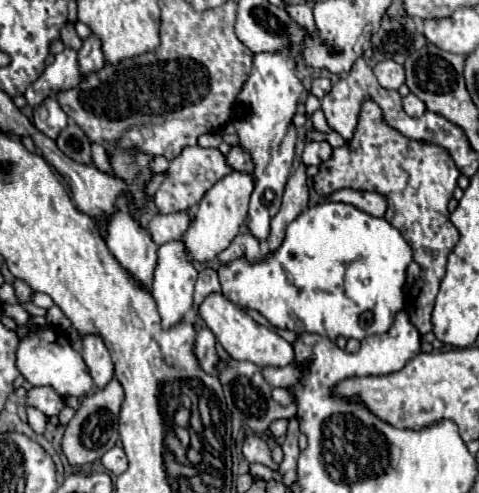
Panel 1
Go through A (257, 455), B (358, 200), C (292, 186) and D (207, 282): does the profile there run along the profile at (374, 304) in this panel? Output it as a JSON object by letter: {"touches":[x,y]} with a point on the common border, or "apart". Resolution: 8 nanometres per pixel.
{"A":"apart","B":{"touches":[355,207]},"C":{"touches":[286,228]},"D":{"touches":[219,282]}}

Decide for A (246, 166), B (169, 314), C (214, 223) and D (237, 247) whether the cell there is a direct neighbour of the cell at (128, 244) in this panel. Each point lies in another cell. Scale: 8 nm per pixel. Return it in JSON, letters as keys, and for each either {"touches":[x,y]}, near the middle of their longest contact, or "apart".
{"A":"apart","B":{"touches":[155,267]},"C":"apart","D":"apart"}

